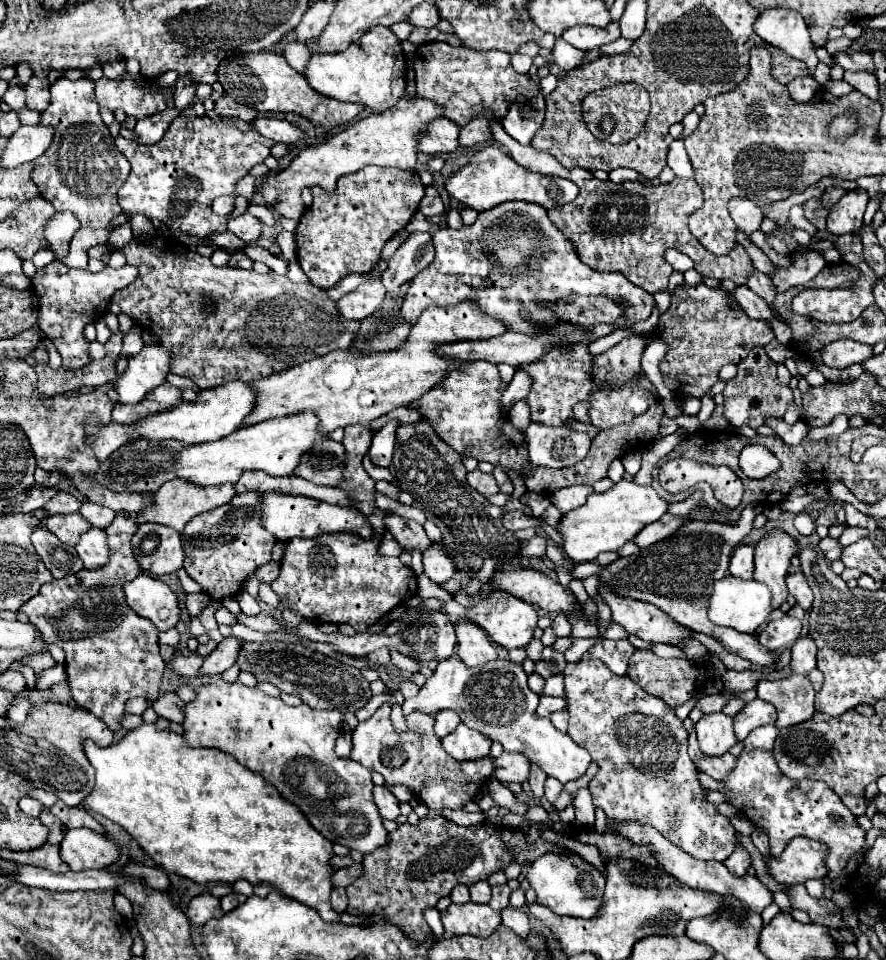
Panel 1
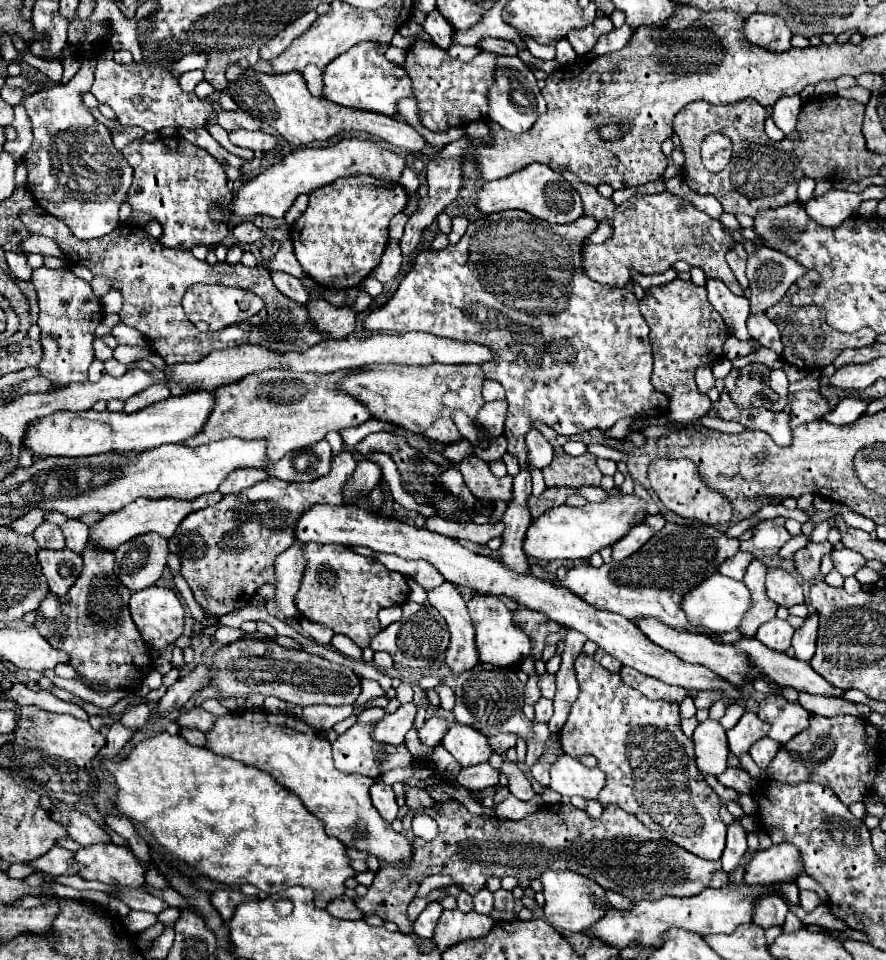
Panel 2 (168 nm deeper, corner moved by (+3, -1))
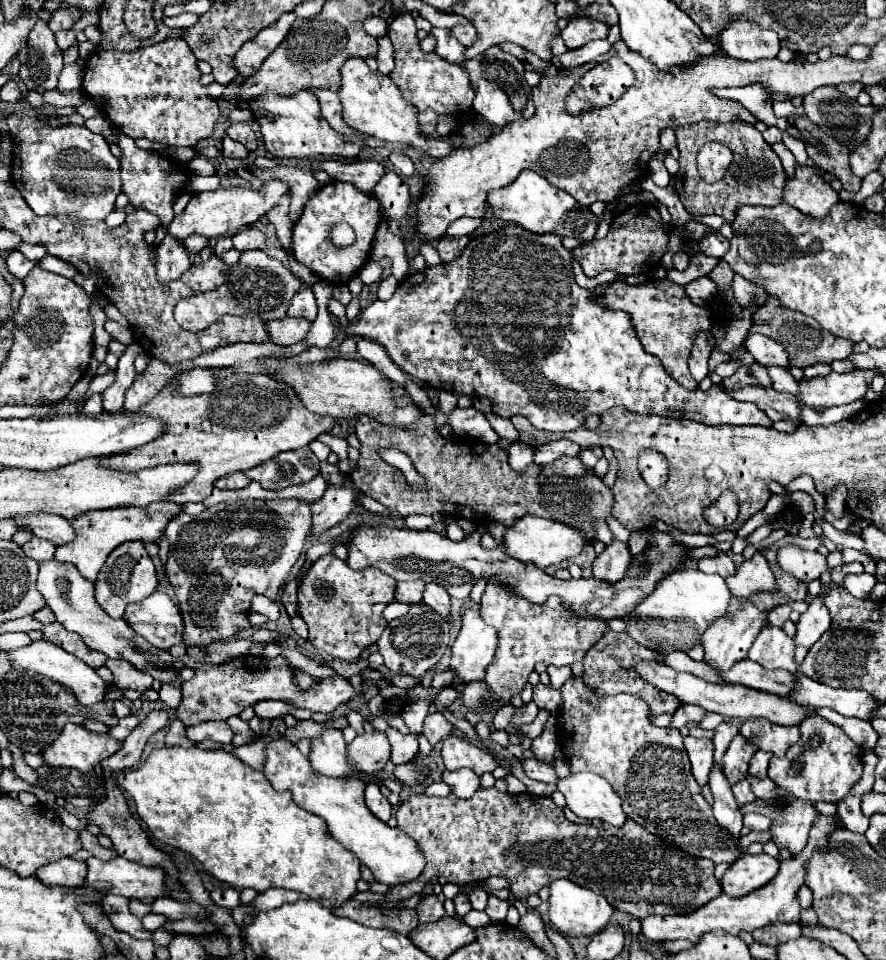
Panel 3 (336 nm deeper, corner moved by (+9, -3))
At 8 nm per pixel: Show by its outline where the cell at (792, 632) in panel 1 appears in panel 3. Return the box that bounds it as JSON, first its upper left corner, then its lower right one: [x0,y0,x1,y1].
[748,624,798,672]

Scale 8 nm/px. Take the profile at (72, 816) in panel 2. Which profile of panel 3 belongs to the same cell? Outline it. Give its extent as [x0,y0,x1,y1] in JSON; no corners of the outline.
[78,830,116,860]

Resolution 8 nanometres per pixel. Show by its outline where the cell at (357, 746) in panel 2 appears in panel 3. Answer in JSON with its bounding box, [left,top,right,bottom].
[308,728,358,778]

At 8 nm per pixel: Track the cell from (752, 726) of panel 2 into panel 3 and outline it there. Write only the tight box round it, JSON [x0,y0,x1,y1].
[722,734,756,784]

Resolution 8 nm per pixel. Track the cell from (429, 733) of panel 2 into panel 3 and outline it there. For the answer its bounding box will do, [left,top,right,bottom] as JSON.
[386,728,420,764]

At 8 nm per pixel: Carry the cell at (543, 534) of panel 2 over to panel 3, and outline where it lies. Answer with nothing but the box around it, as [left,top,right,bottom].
[504,516,588,568]

